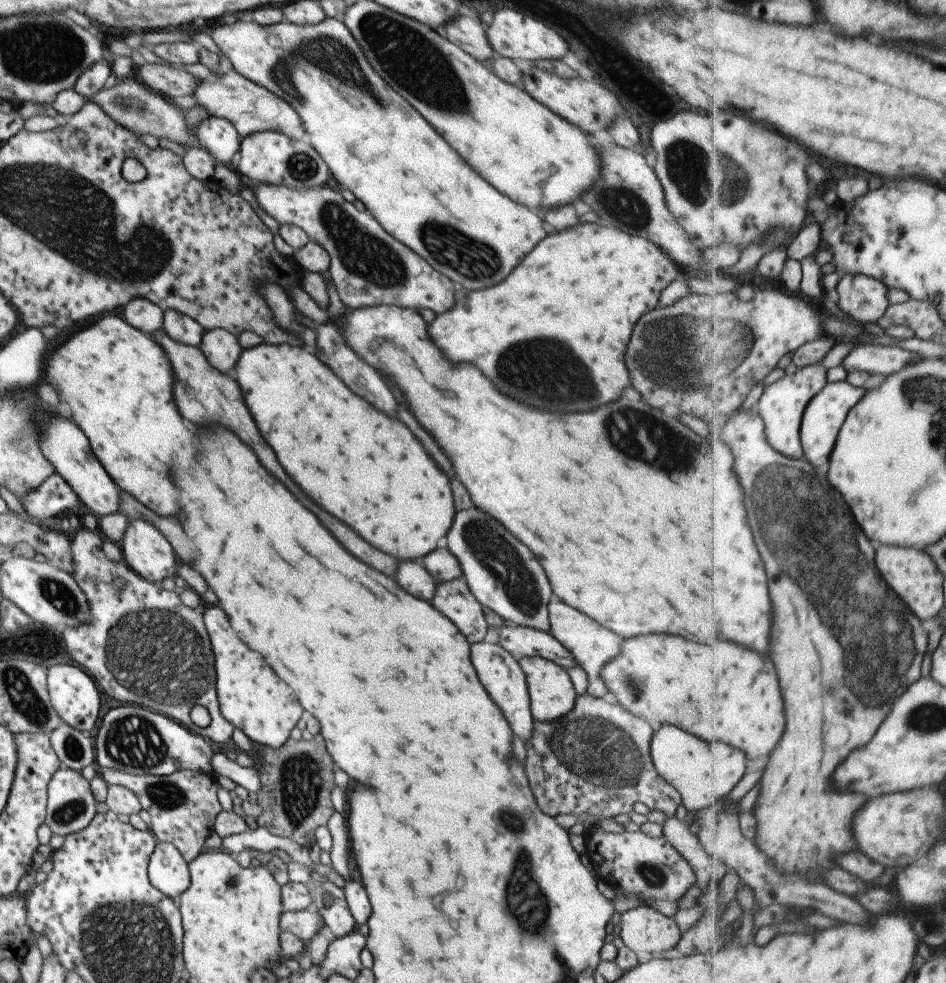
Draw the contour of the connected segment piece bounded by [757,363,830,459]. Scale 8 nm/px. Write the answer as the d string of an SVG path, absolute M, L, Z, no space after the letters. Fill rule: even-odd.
M817 363L802 369L795 374L776 378L767 388L759 405L758 412L764 418L770 445L790 459L805 459L805 444L802 441L802 428L805 415L815 399L829 386L829 370L824 364Z

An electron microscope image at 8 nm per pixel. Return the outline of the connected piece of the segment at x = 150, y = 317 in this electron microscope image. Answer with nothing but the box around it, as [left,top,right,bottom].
[124,299,164,335]

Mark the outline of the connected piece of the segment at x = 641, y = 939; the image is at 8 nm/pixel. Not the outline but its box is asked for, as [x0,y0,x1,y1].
[620,904,681,953]

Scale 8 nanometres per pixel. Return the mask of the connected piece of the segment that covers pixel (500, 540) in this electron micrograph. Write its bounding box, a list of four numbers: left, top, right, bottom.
[446,506,554,631]

